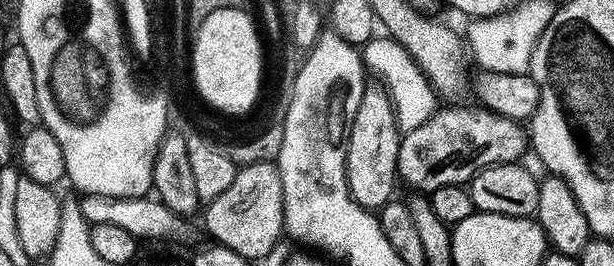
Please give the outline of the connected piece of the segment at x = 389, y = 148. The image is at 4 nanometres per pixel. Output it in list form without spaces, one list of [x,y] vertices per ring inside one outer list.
[[[382,88],[367,89],[354,120],[349,123],[348,141],[345,143],[347,184],[352,198],[360,206],[378,210],[391,201],[394,184],[398,182],[396,168],[401,137],[396,111],[387,91]]]

